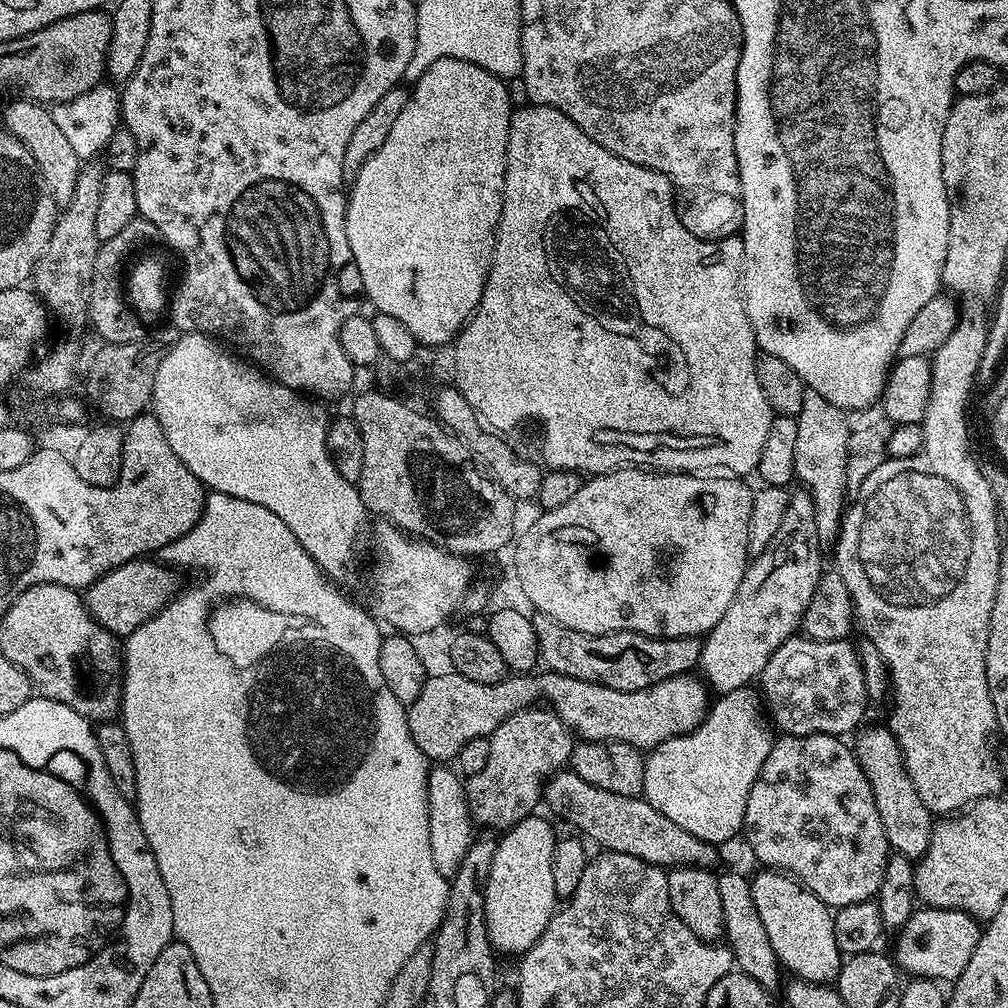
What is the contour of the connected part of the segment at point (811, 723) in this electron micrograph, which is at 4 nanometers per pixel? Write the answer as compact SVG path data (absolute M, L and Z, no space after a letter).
M797 634L782 646L778 646L770 662L766 662L764 671L758 677L758 688L762 693L767 715L774 721L777 729L781 728L781 733L789 736L809 736L824 732L827 736L843 737L844 732L855 733L861 727L864 704L869 703L869 698L864 689L859 651L853 645L851 648L848 643L847 639L810 640L803 634Z

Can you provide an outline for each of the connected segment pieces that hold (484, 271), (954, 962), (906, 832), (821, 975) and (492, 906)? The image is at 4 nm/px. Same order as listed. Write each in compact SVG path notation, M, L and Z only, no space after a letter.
M442 58L434 62L411 85L406 107L390 134L386 134L386 142L378 146L378 150L362 166L362 170L351 181L350 191L346 196L346 234L350 242L350 250L358 270L362 274L363 295L373 304L373 309L382 314L390 314L390 318L398 318L410 334L414 334L417 345L438 347L448 346L460 335L460 329L467 324L482 298L482 290L486 286L488 271L492 265L492 252L496 248L496 227L500 225L502 202L504 201L504 175L506 174L506 146L510 134L510 122L514 111L512 96L508 93L509 85L499 80L494 74L482 70L465 60L458 58Z
M917 907L899 929L894 960L909 977L927 978L937 982L954 982L966 970L970 954L980 941L981 925L970 914L945 908Z
M887 726L866 728L855 737L854 751L870 782L870 790L874 790L874 802L882 818L882 830L888 839L888 847L895 855L905 856L913 862L919 861L932 841L934 814L922 802L922 798L918 798L918 790L914 790L914 782L910 782L904 755L891 730Z
M760 870L757 876L751 877L754 906L758 909L758 918L762 918L762 926L770 937L770 946L774 946L774 954L780 959L781 969L792 971L791 975L798 980L815 984L831 985L840 973L842 953L838 942L834 942L834 912L823 904L815 894L804 887L799 880L779 871Z
M540 814L518 821L497 839L488 881L484 887L486 934L497 953L529 952L551 922L558 904L551 869L551 858L557 841L557 834L552 833L551 826Z

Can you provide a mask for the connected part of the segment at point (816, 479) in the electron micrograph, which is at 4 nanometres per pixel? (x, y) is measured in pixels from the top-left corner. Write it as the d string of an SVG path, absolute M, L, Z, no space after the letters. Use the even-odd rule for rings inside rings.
M808 390L802 398L802 410L795 416L798 426L798 439L794 450L796 480L812 493L814 514L818 526L818 538L822 542L835 541L840 534L840 522L846 511L846 499L849 495L846 486L846 462L848 461L848 443L852 428L846 417L845 409L826 402L822 394Z

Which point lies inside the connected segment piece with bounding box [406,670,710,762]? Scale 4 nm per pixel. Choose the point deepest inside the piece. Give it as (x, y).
(451, 710)

